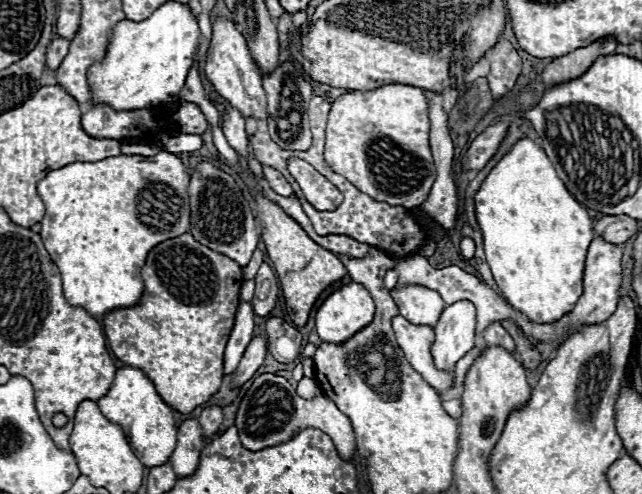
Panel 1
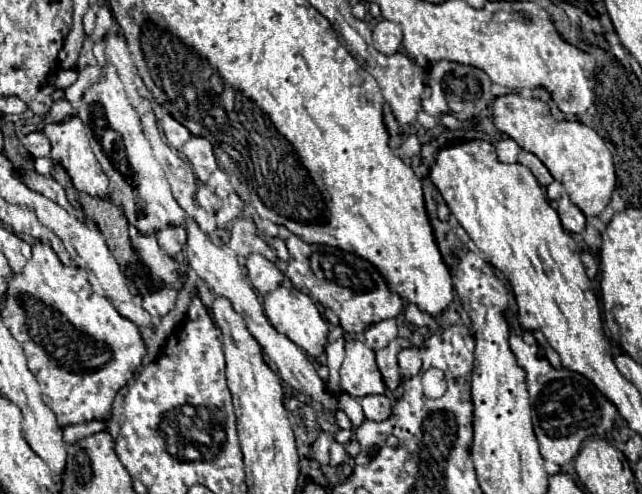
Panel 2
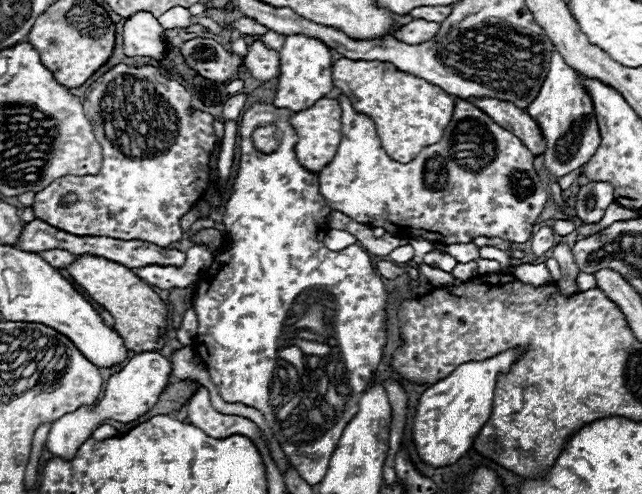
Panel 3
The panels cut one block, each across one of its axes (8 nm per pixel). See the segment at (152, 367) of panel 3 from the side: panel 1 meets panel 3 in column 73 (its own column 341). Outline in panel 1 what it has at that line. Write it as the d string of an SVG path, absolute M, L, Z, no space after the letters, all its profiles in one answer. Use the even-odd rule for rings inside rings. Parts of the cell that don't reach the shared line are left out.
M262 374L252 382L238 406L234 426L238 428L242 446L246 446L248 450L262 450L274 444L282 444L304 428L318 428L332 438L338 454L344 460L352 460L356 452L356 436L352 424L330 398L318 392L314 400L304 400L296 396L296 390L290 386L286 378L276 374Z

